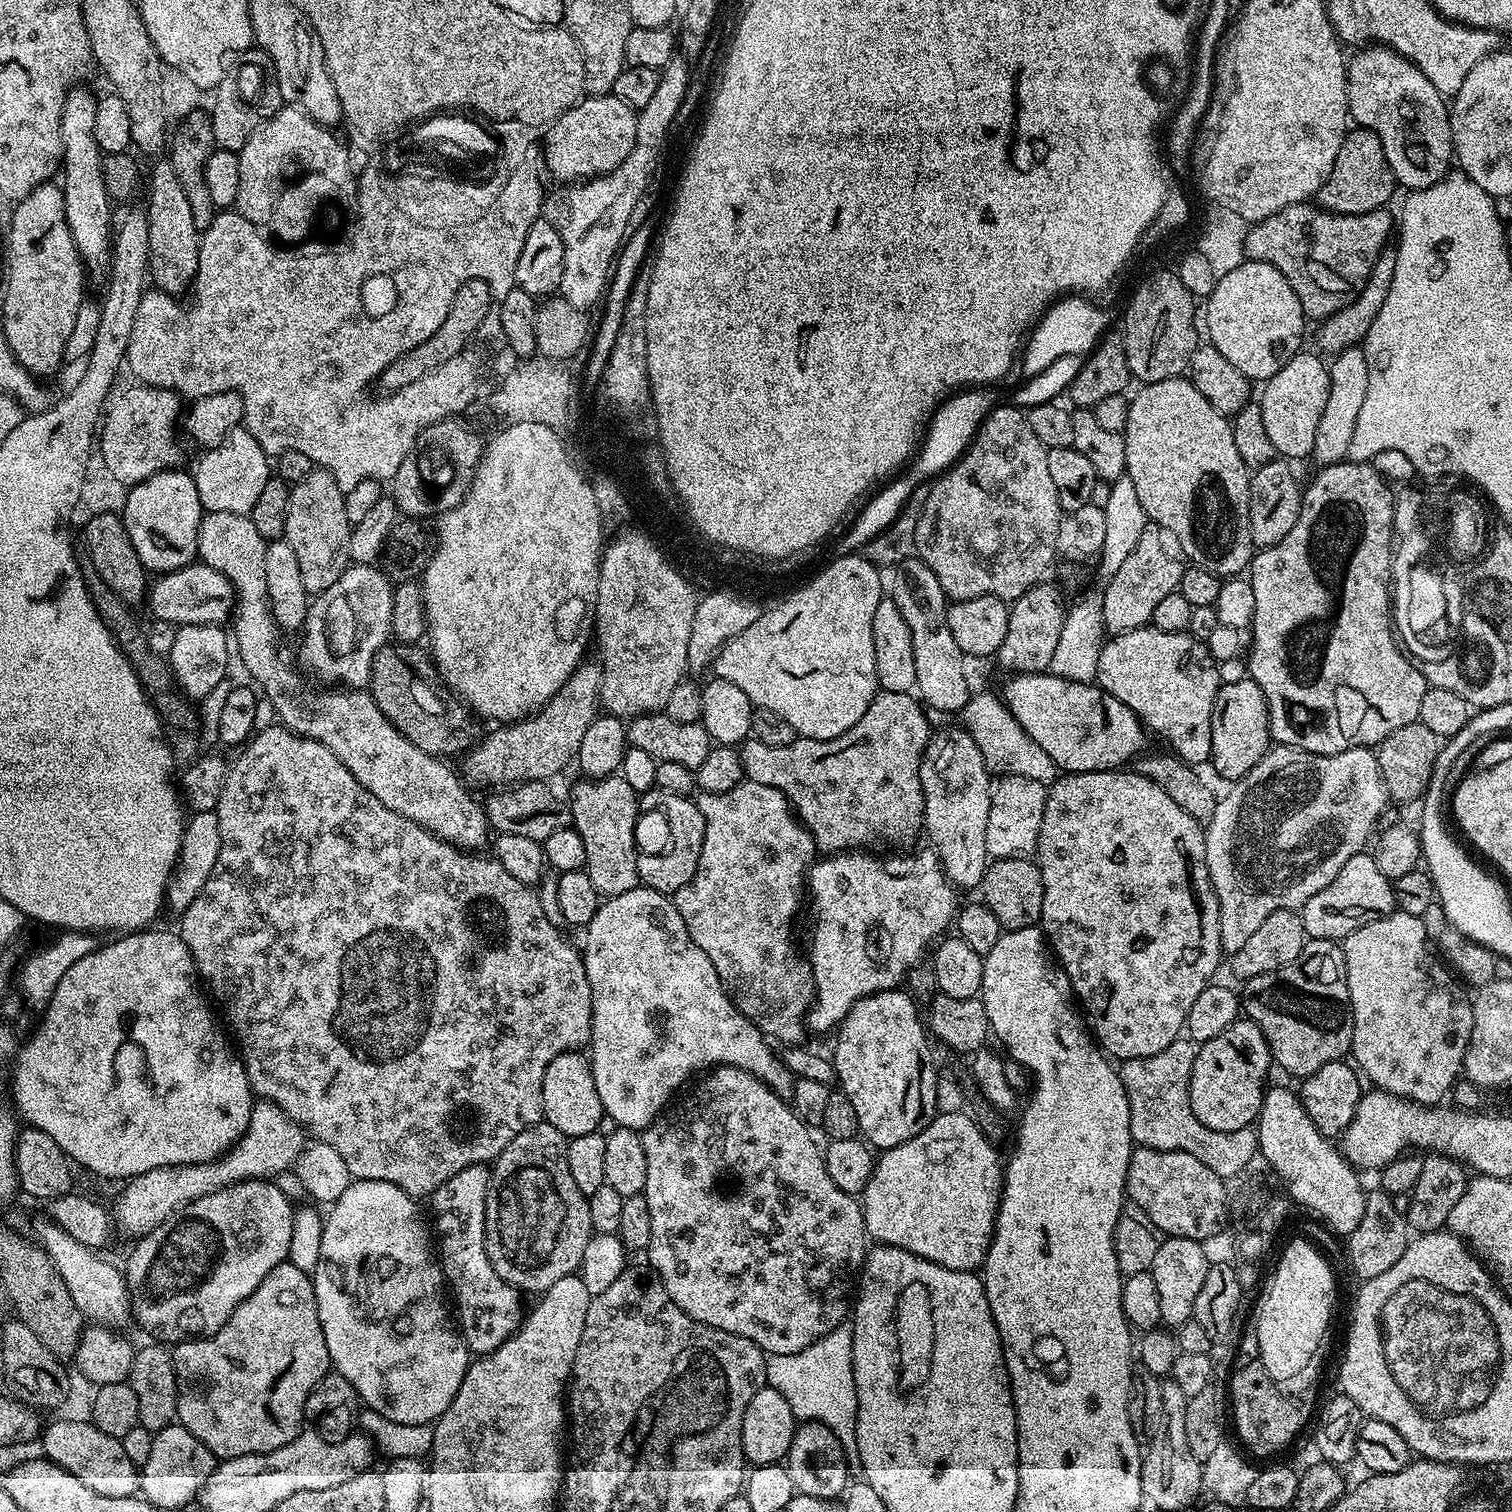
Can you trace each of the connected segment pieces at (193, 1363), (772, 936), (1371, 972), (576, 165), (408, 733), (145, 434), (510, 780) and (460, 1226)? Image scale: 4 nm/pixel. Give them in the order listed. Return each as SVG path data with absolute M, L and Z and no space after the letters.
M287 1262L274 1266L274 1270L270 1270L270 1274L266 1274L266 1278L262 1278L258 1290L254 1290L254 1294L247 1296L236 1307L232 1317L226 1322L226 1326L222 1326L222 1330L218 1330L213 1336L181 1340L171 1349L171 1354L178 1382L176 1420L186 1430L190 1430L190 1434L194 1434L194 1438L198 1438L198 1442L202 1442L212 1452L212 1455L220 1460L233 1460L239 1456L260 1456L264 1452L273 1452L294 1442L294 1438L302 1431L302 1425L305 1423L304 1407L310 1394L318 1386L320 1379L327 1376L332 1368L332 1359L326 1350L326 1338L322 1334L322 1322L318 1318L318 1306L311 1275L298 1270L298 1266Z
M745 779L743 784L734 786L734 790L700 792L695 797L695 802L704 819L704 841L702 842L702 854L698 858L698 870L694 870L694 878L690 878L690 882L686 882L686 886L682 886L674 893L674 903L678 914L682 914L682 922L686 922L686 930L690 930L690 938L694 938L694 942L698 942L698 946L702 946L702 950L706 950L706 958L710 958L710 962L714 962L714 970L718 970L718 978L732 999L732 1005L743 1016L750 1018L752 1023L757 1024L765 1037L771 1038L773 1041L781 1040L781 1045L784 1046L799 1045L804 1040L802 1039L804 1024L806 1028L806 1017L809 1015L812 1001L816 995L816 987L812 981L811 964L802 955L801 949L800 952L796 949L796 944L792 941L792 919L795 918L800 903L806 900L808 869L812 867L818 856L816 841L812 839L812 833L800 823L792 805L783 794L770 786L762 786L753 780Z
M1397 910L1391 916L1384 916L1351 932L1344 937L1342 947L1354 1021L1350 1056L1355 1067L1366 1080L1368 1075L1372 1083L1369 1085L1381 1092L1401 1096L1416 1104L1439 1105L1443 1101L1440 1099L1453 1091L1462 1076L1464 1055L1472 1033L1472 1000L1469 993L1467 996L1456 984L1450 985L1448 992L1440 992L1439 986L1432 984L1432 964L1424 960L1428 956L1430 941L1424 921L1419 916Z
M588 96L587 98L581 99L574 107L568 108L565 112L560 115L556 120L553 120L551 124L547 125L546 131L548 132L545 136L542 136L542 164L548 172L553 176L554 179L560 180L556 182L583 182L593 176L601 176L606 174L610 170L614 170L618 167L622 161L628 157L630 150L634 146L634 138L636 137L636 117L638 115L637 109L631 108L626 102L619 100L617 96Z
M390 642L385 644L383 647L376 652L374 656L374 662L371 663L371 678L369 680L368 691L371 696L374 698L375 705L378 706L379 710L382 711L382 714L386 715L386 718L390 723L395 726L398 731L403 734L408 741L413 742L414 746L418 746L420 750L424 753L428 753L431 756L438 756L441 758L452 758L452 756L460 751L459 754L469 751L479 739L480 733L478 734L478 723L471 712L471 709L468 706L461 702L461 699L456 696L456 694L451 690L445 687L443 681L439 677L439 672L436 669L435 664L431 660L431 655L425 650L419 649L420 647L415 645L403 645L399 642Z
M135 387L126 389L116 404L114 400L98 432L98 456L103 468L127 486L141 484L156 472L175 469L180 460L176 428L178 432L178 421L182 416L181 397L165 388Z
M581 663L580 667L573 670L562 690L558 690L558 694L554 694L554 698L544 703L535 714L497 727L500 728L497 732L490 733L486 738L484 736L463 757L463 775L476 784L496 784L492 786L523 784L526 780L548 782L568 763L573 763L586 730L590 722L596 720L601 707L602 670L599 663L588 663Z
M472 1164L466 1170L454 1174L454 1178L450 1178L450 1182L438 1186L438 1190L430 1197L432 1212L436 1215L434 1232L438 1237L440 1267L444 1269L444 1278L451 1295L452 1292L456 1295L456 1304L460 1307L458 1328L464 1337L465 1346L472 1354L487 1354L498 1350L498 1346L502 1346L502 1342L509 1340L520 1329L522 1323L521 1293L510 1287L502 1278L498 1278L498 1274L490 1266L490 1258L484 1249L484 1207L486 1206L489 1175L489 1169L485 1165Z

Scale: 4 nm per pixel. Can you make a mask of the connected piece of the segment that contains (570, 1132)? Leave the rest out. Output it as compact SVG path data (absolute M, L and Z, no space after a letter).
M579 1051L563 1052L546 1066L546 1078L542 1078L542 1106L544 1120L566 1137L581 1136L597 1131L600 1120L605 1119L604 1107L598 1098L598 1086L594 1086L592 1065L587 1055Z

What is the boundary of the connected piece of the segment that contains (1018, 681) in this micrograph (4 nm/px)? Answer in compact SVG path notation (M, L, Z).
M1021 672L1007 677L1002 699L1010 714L1022 726L1025 734L1055 762L1061 773L1111 772L1131 765L1145 751L1146 729L1139 716L1130 706L1118 702L1099 683L1082 680L1067 680L1047 672Z

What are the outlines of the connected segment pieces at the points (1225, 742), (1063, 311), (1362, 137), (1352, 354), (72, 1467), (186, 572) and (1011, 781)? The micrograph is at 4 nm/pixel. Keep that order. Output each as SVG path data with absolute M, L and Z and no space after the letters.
M1251 678L1221 683L1212 711L1212 754L1210 768L1222 779L1235 782L1242 779L1268 752L1273 743L1268 725L1268 703L1262 690Z
M1072 294L1055 301L1041 315L1031 329L1020 356L1020 367L1022 366L1025 377L1040 375L1056 360L1064 356L1075 358L1086 356L1096 347L1110 326L1108 324L1112 316L1108 311L1103 311L1098 305L1088 300L1091 299Z
M1356 126L1349 129L1347 135L1344 136L1342 146L1338 150L1338 158L1334 158L1334 170L1330 170L1326 182L1320 187L1320 191L1316 193L1314 200L1325 212L1336 212L1339 216L1357 216L1383 209L1394 190L1396 191L1396 183L1393 178L1393 170L1386 160L1381 140L1371 128Z
M1363 347L1347 348L1335 353L1328 364L1330 378L1330 394L1326 397L1326 406L1322 409L1322 418L1318 422L1318 435L1314 437L1314 450L1311 454L1317 465L1341 463L1348 456L1350 438L1354 438L1354 425L1358 422L1358 414L1362 410L1362 402L1366 402L1366 390L1370 387L1370 366L1366 362Z
M87 1419L56 1420L47 1428L48 1425L42 1432L43 1455L62 1470L74 1474L78 1482L90 1486L94 1494L102 1494L106 1498L126 1498L140 1492L140 1468L130 1462L123 1440L110 1434L102 1434L102 1430L98 1430L98 1426L94 1426Z
M193 562L185 568L157 575L146 593L146 608L159 623L161 620L164 624L172 623L172 626L223 625L234 612L232 583L218 570Z
M1005 775L992 789L990 818L986 818L986 850L989 857L1005 860L1011 856L1031 857L1042 830L1048 788L1042 782L1025 776Z

